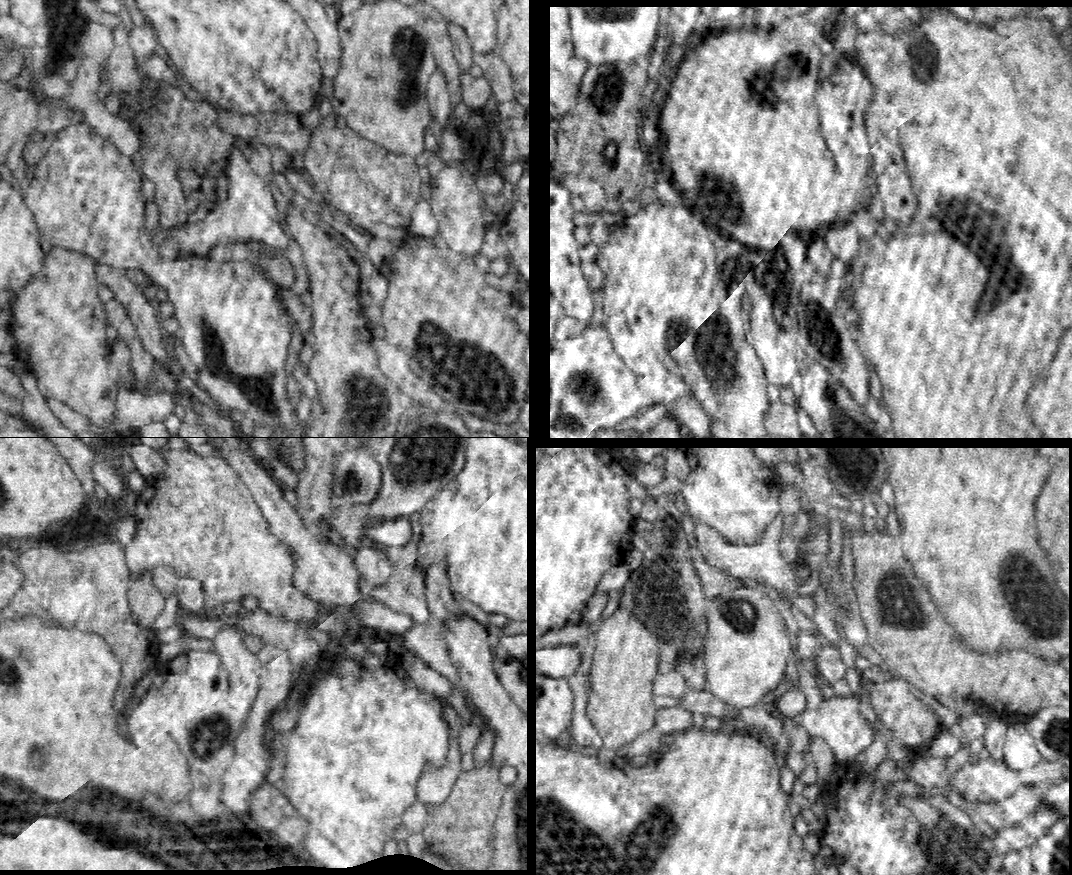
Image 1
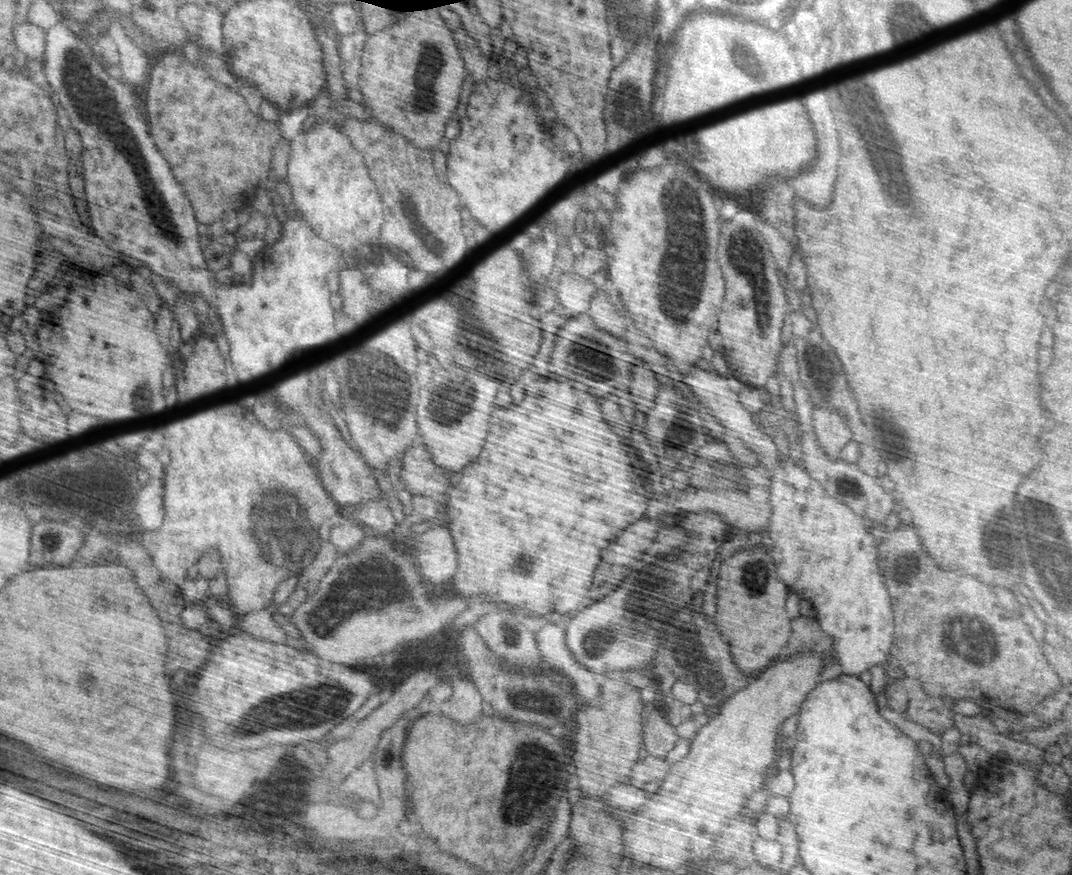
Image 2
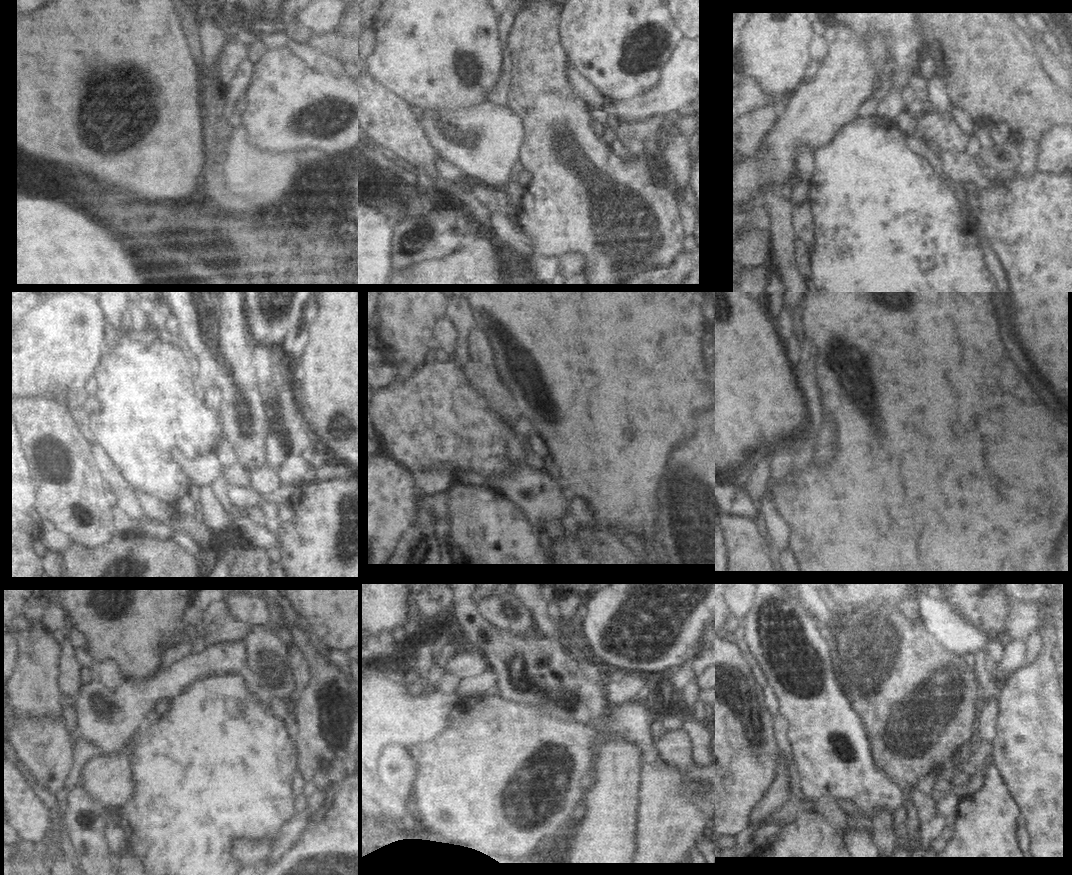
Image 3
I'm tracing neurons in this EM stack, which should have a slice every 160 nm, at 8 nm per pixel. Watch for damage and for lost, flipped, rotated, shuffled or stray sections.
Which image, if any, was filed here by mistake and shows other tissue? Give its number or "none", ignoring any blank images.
none

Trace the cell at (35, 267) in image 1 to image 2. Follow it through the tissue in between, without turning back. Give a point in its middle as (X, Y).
(2, 238)

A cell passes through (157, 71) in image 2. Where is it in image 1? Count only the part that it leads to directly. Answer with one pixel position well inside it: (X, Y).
(177, 134)

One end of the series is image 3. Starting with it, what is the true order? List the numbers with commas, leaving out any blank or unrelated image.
3, 2, 1

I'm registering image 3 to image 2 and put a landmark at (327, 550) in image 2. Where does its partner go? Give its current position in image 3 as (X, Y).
(672, 258)

